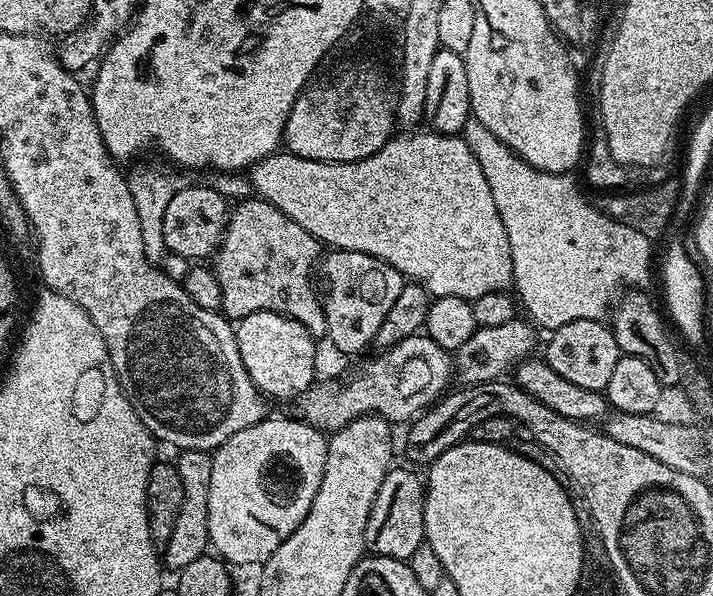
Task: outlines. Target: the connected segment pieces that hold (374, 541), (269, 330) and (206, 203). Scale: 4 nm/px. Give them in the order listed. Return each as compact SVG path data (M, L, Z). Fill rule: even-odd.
M408 466L393 467L386 474L374 506L370 506L370 518L366 522L364 542L367 551L373 556L385 556L395 560L408 561L410 554L418 550L426 541L424 539L424 489L425 481L415 476Z
M251 312L249 316L235 325L235 330L238 354L242 354L242 362L250 374L254 386L258 391L264 393L265 397L271 398L273 401L275 401L274 399L295 401L304 391L312 387L317 379L317 341L308 333L306 326L302 326L302 322L277 312Z
M189 183L188 188L174 195L166 207L163 217L163 235L167 251L174 256L181 256L190 262L204 262L215 257L216 251L224 240L228 230L230 201L207 183Z

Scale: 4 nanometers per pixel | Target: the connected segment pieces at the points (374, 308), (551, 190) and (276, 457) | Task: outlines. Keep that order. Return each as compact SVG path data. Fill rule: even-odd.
M325 251L314 269L314 287L326 314L327 339L340 352L360 352L369 347L405 283L394 266L370 254Z
M473 116L468 118L460 134L464 137L464 141L467 146L469 146L470 150L474 150L474 158L478 158L478 166L482 166L482 174L486 174L486 182L490 182L490 194L494 194L494 206L498 206L498 218L502 218L502 226L506 226L506 238L510 238L514 292L518 297L519 307L523 309L523 311L524 308L528 311L528 313L526 313L527 319L531 321L537 329L543 330L543 328L545 328L545 330L551 330L558 326L566 326L566 322L578 322L579 320L604 320L605 317L609 315L610 305L613 303L614 297L621 289L636 290L644 286L640 284L646 283L651 276L653 279L653 241L647 240L642 234L638 234L638 230L630 230L630 226L622 226L622 222L612 220L609 216L605 216L595 203L588 204L587 198L580 193L580 188L576 185L575 175L565 174L563 172L543 172L542 170L538 170L530 162L524 161L517 152L510 150L510 146L506 146L500 139L496 138L490 130L486 129L486 126L483 126ZM594 244L606 244L603 246L602 253L599 254L598 261L595 263Z
M274 416L254 426L246 426L246 430L238 430L238 434L226 438L226 442L211 453L208 543L219 559L232 566L263 566L274 550L294 534L302 518L306 518L314 502L314 494L318 494L318 486L322 486L328 436L314 425L307 424L303 418L291 420L288 416Z

